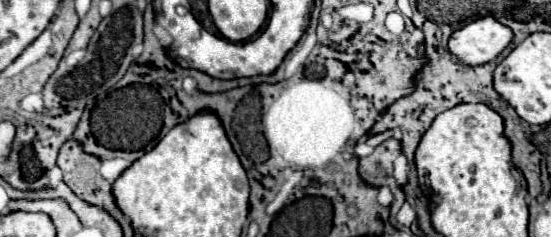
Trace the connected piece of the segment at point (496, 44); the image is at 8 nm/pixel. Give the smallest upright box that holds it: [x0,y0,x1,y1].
[449,17,513,67]

